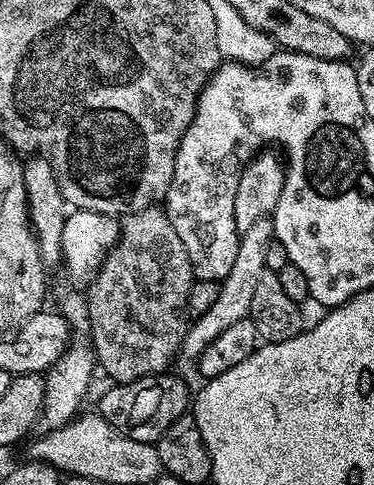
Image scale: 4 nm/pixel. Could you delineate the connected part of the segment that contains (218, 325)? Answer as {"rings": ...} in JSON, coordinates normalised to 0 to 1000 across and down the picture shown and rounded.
{"rings":[[[722,447],[684,454],[663,474],[642,480],[631,538],[596,579],[588,579],[580,616],[548,647],[524,654],[503,674],[487,701],[481,736],[524,744],[548,715],[580,697],[583,689],[610,672],[668,654],[679,600],[687,598],[690,575],[714,559],[709,520],[722,495],[733,489],[733,456]]]}

